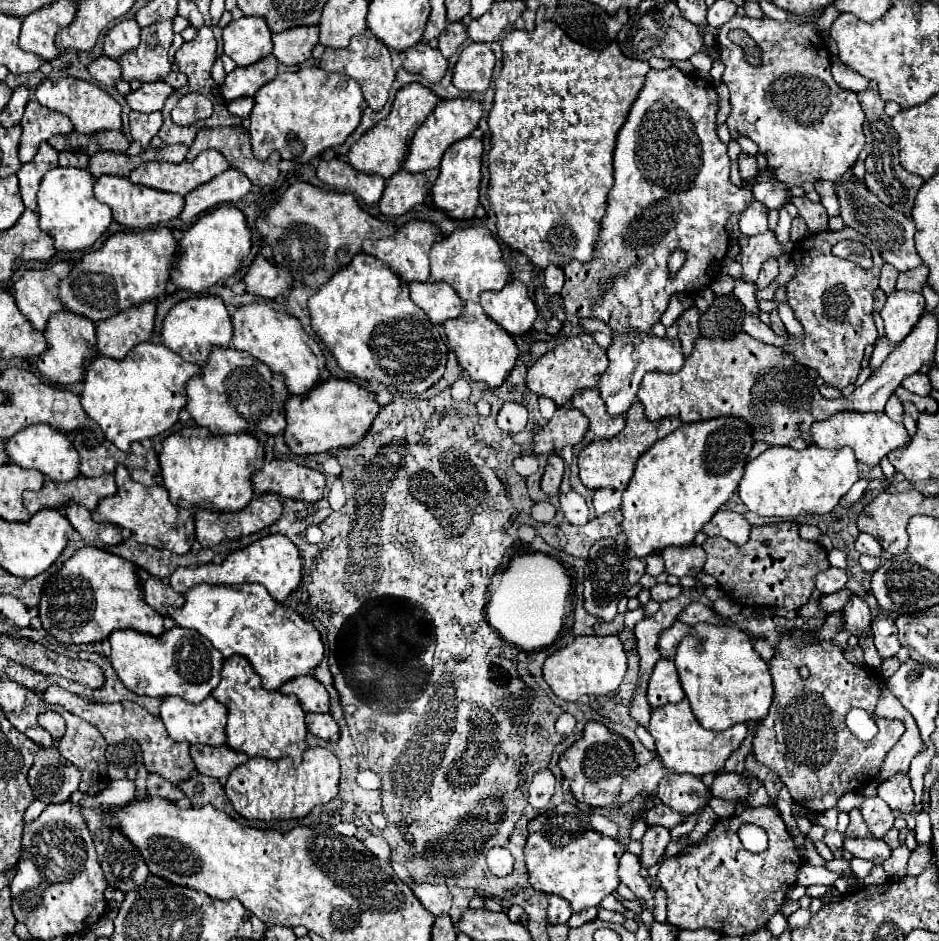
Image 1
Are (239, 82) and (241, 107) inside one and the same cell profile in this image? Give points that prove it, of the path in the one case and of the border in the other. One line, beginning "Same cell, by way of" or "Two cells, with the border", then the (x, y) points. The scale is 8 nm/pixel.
Two cells, with the border (226, 101), (233, 101), (237, 98), (242, 98), (246, 95), (254, 97)

